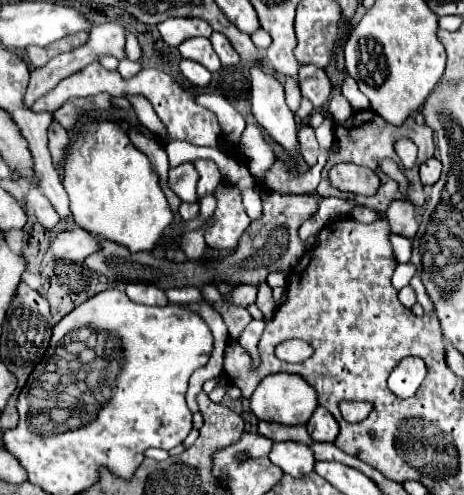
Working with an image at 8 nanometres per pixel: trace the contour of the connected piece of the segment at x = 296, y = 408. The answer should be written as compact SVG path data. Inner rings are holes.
M276 373L264 377L256 387L254 395L250 397L250 409L258 419L274 421L282 425L306 425L306 421L312 417L316 407L318 407L316 389L302 375L294 375L294 373Z

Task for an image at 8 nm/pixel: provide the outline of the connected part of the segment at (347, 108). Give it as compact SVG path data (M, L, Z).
M336 95L334 99L330 99L328 113L330 113L330 117L334 121L346 121L354 113L354 109L352 109L352 105L346 99L338 99L338 97L342 97L342 95Z

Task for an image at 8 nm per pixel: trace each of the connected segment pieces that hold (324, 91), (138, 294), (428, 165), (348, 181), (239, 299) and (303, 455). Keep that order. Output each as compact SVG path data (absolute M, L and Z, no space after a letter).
M304 65L300 69L298 81L300 81L302 95L308 97L316 109L322 107L332 95L332 83L330 83L326 71L316 65Z
M130 283L126 287L126 295L142 305L168 305L168 299L164 290L154 284Z
M436 157L424 161L424 163L420 165L420 179L422 179L422 185L426 185L426 187L434 185L434 183L438 181L438 177L440 177L440 171L442 171L442 163L440 163Z
M338 163L328 171L330 185L352 195L374 195L378 189L378 175L362 165Z
M238 285L238 287L234 289L232 299L226 299L226 301L234 303L234 305L238 305L238 307L248 307L248 305L256 301L257 293L258 287L256 287L256 285Z
M296 441L274 443L270 451L270 461L292 477L304 477L312 473L316 463L312 449L306 443L296 443Z

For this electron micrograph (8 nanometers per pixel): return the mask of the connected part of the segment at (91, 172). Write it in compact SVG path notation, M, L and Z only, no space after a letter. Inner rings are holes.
M92 119L78 127L78 135L68 145L68 151L64 157L62 185L70 197L72 215L80 227L92 233L100 233L100 237L120 243L128 247L132 253L152 251L160 241L162 231L172 225L174 215L168 207L164 191L160 189L160 183L158 183L158 175L154 173L148 157L130 143L124 129L114 121Z

